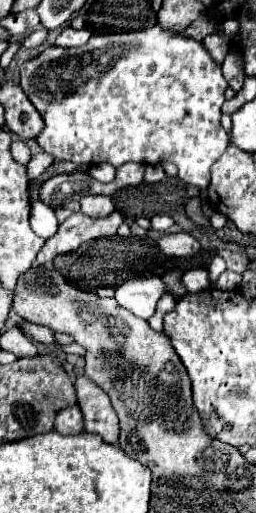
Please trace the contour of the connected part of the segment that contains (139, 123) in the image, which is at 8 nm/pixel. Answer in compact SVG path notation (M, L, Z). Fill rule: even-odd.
M160 24L140 30L140 32L124 32L124 34L94 34L86 46L82 48L60 48L60 46L50 46L44 52L40 52L36 58L28 60L26 66L20 68L20 84L26 86L26 96L28 100L36 106L36 110L44 118L44 130L38 134L36 142L40 148L54 156L54 160L68 160L74 164L100 164L108 162L112 166L122 166L124 162L148 162L148 164L158 164L158 162L174 162L178 166L178 178L194 184L198 188L208 188L210 182L210 166L222 156L222 152L228 148L228 134L220 126L220 108L224 104L224 90L228 88L228 82L222 76L222 68L210 58L202 42L190 40L190 38L180 38L174 36L170 30L164 30Z

